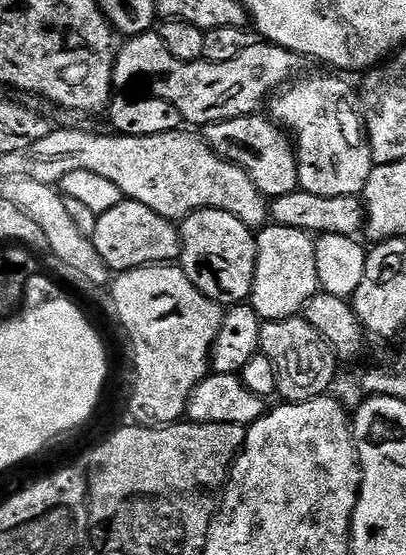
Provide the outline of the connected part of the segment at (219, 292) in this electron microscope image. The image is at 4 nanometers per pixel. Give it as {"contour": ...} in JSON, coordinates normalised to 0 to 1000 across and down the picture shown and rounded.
{"contour":[[[505,373],[475,380],[446,396],[448,458],[443,479],[448,490],[522,542],[532,542],[564,557],[608,544],[621,528],[621,514],[631,499],[631,441],[628,418],[601,398],[571,391],[571,384],[552,384],[542,377]]]}

